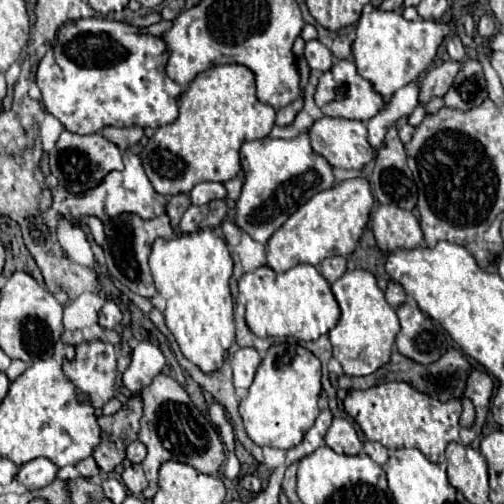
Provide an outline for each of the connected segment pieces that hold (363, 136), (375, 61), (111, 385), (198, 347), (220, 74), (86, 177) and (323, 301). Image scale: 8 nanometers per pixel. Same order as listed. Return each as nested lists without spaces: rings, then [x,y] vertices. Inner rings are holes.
[[[321,118],[311,128],[313,150],[329,160],[335,168],[361,170],[375,158],[367,142],[367,128],[361,120]]]
[[[375,8],[369,14],[361,14],[357,22],[357,40],[353,42],[357,72],[367,78],[377,92],[381,92],[385,98],[391,98],[397,88],[419,78],[419,74],[433,62],[443,36],[453,28],[455,24],[439,24],[429,20],[411,22],[395,10],[387,12]]]
[[[91,340],[75,346],[75,358],[67,360],[63,358],[63,372],[77,388],[79,396],[77,400],[81,404],[89,404],[93,408],[103,408],[111,398],[117,396],[117,350],[113,344],[105,340]]]
[[[201,228],[193,234],[179,232],[171,240],[157,238],[149,256],[149,268],[157,292],[165,298],[165,324],[175,336],[183,356],[203,372],[223,366],[223,356],[235,340],[233,298],[229,280],[233,258],[225,238],[215,228]]]
[[[227,64],[213,66],[201,72],[191,86],[179,96],[179,118],[173,124],[157,128],[153,138],[149,138],[145,150],[141,152],[141,160],[145,172],[159,194],[181,194],[191,192],[193,186],[201,182],[227,182],[237,176],[241,170],[239,148],[243,142],[267,138],[271,128],[275,126],[275,108],[261,102],[255,94],[255,76],[247,66]]]
[[[65,130],[61,134],[61,138],[55,144],[55,148],[49,152],[49,164],[51,164],[51,174],[71,194],[81,194],[85,190],[91,190],[91,188],[99,186],[101,180],[109,172],[123,168],[121,152],[119,152],[119,148],[113,142],[103,138],[101,134],[81,136],[81,134],[73,134],[69,130]]]
[[[297,264],[295,268],[283,274],[275,274],[269,266],[261,266],[239,280],[239,300],[245,304],[245,320],[253,334],[261,338],[295,336],[297,341],[305,340],[298,341],[298,344],[319,358],[322,370],[324,365],[328,370],[327,363],[332,357],[332,345],[331,342],[325,343],[325,335],[328,335],[331,328],[335,328],[341,312],[329,282],[319,274],[315,266]]]

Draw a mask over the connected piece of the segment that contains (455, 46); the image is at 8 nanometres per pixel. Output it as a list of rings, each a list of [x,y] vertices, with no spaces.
[[[453,34],[449,40],[447,40],[447,52],[451,56],[451,60],[463,60],[465,58],[465,48],[461,44],[461,38],[457,34]]]

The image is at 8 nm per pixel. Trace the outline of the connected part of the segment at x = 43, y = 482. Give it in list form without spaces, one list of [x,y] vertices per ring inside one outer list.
[[[35,458],[21,466],[17,480],[27,486],[27,490],[39,490],[49,486],[57,478],[59,466],[53,464],[49,458]]]

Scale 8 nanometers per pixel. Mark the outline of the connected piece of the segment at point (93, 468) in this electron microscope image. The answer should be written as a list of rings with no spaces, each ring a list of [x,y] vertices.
[[[91,456],[85,458],[85,460],[81,460],[81,462],[77,462],[75,468],[77,468],[79,474],[85,476],[85,478],[97,478],[97,476],[99,476],[99,468],[97,468],[97,464],[95,464],[95,460],[93,460]]]

